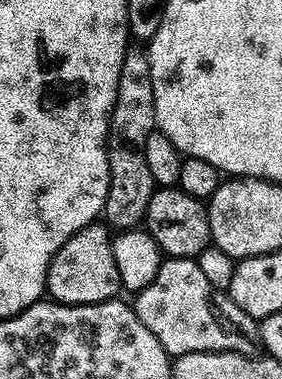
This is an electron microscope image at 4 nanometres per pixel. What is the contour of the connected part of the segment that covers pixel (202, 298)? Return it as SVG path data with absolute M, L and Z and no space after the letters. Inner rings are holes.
M171 257L163 260L160 271L156 271L156 279L148 283L136 294L132 308L140 323L160 339L171 358L185 353L244 353L246 343L260 341L244 341L238 339L242 333L234 321L224 319L220 311L220 294L223 290L212 287L208 283L204 271L200 271L197 260L189 257Z

